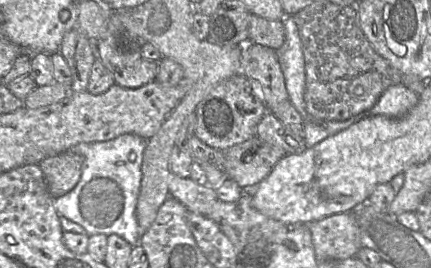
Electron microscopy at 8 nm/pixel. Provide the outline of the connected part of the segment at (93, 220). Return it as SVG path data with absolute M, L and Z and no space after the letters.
M125 134L113 140L94 143L80 143L69 151L84 158L81 175L76 186L63 196L53 199L53 206L59 216L82 226L88 236L95 234L119 235L132 246L138 245L142 236L136 218L136 205L142 180L142 161L148 140Z

